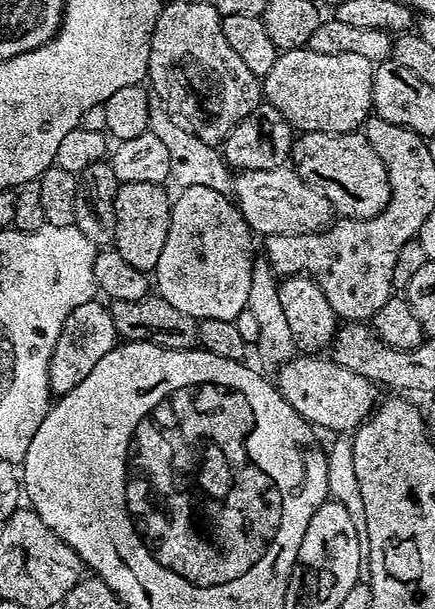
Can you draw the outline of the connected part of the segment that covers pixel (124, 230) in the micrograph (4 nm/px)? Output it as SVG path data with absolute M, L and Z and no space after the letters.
M148 179L126 181L118 184L115 203L115 231L112 244L133 267L146 271L156 270L159 255L163 255L163 243L167 243L171 193L164 184Z

